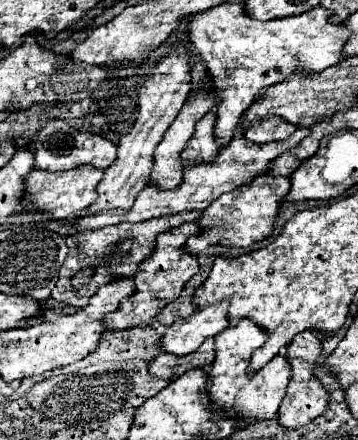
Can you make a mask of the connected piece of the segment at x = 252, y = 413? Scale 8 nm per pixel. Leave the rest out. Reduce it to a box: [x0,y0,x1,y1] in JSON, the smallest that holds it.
[208,319,292,419]

